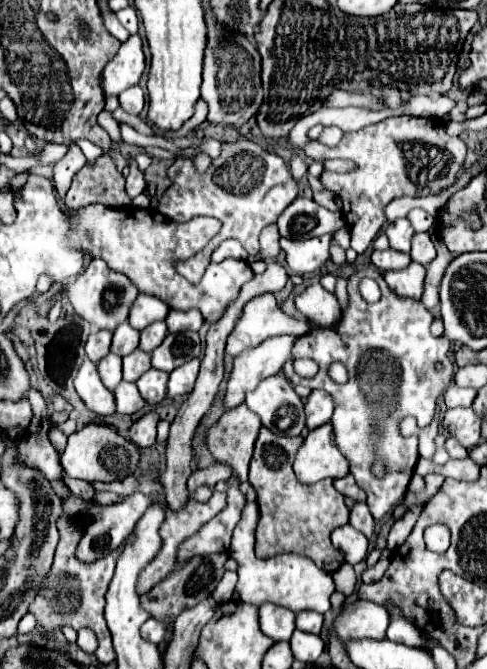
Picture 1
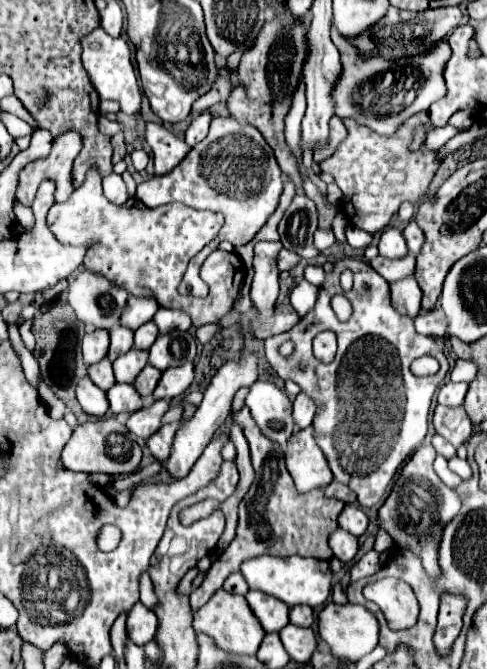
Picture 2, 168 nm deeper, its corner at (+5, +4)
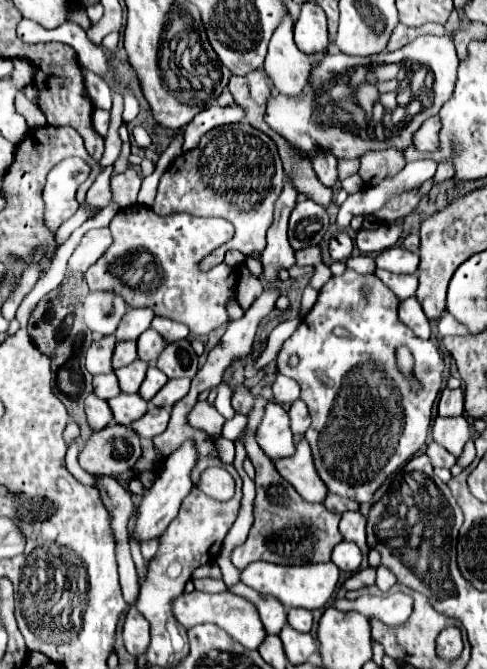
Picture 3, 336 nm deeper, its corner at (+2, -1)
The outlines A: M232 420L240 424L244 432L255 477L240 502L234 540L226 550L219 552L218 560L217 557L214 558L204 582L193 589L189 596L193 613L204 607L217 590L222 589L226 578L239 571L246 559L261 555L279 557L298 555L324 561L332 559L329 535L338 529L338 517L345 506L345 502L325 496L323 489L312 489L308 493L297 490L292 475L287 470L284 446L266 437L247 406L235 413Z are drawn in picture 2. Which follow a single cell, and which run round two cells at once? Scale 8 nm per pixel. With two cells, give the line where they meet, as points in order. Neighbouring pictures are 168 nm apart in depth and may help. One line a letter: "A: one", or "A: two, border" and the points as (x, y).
A: one

